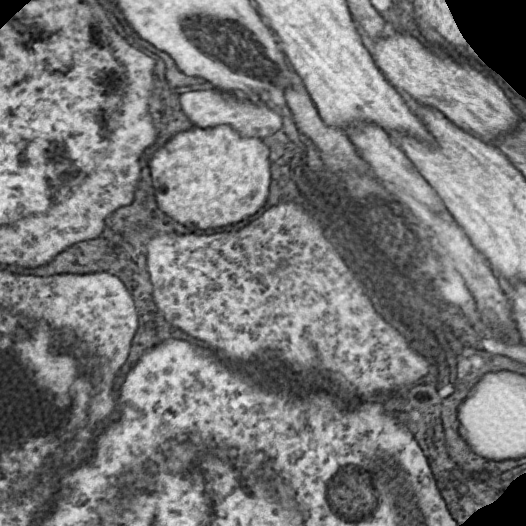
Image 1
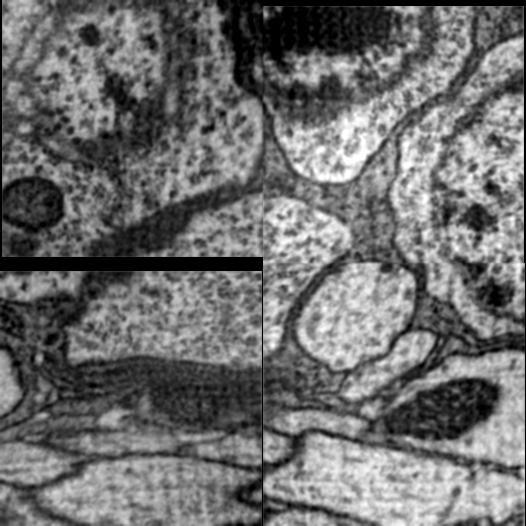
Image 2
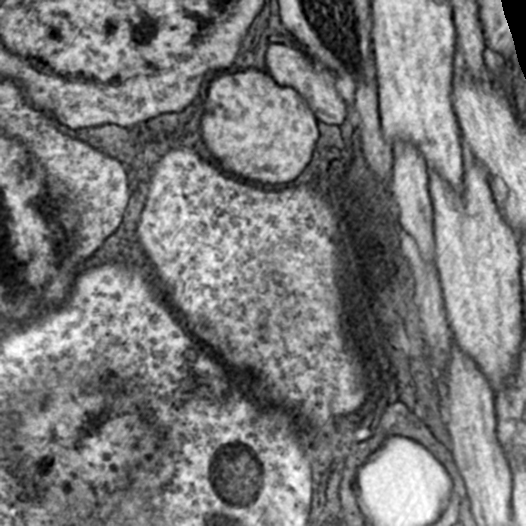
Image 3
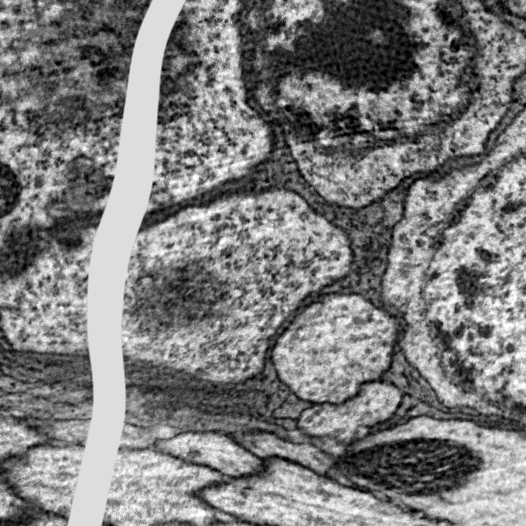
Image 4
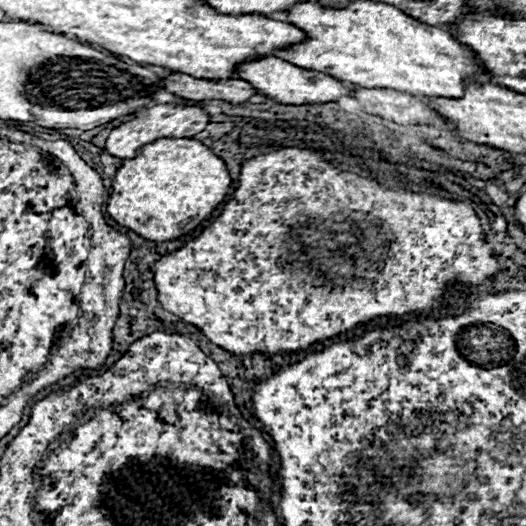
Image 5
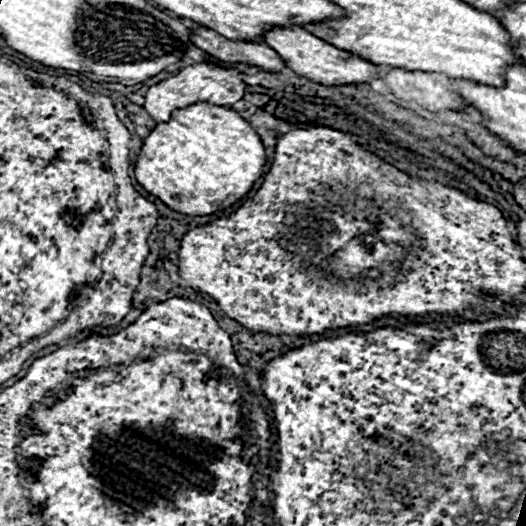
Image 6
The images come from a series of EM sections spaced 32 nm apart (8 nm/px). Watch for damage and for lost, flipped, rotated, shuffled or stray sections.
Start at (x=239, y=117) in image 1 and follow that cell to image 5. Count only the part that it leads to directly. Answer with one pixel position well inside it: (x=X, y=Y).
(x=125, y=142)

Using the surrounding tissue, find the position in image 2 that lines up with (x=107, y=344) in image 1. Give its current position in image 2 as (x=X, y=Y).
(x=300, y=129)

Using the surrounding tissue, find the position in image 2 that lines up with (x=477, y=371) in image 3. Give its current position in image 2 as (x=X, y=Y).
(x=66, y=476)

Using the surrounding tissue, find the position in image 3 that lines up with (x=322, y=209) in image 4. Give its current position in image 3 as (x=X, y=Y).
(x=140, y=195)

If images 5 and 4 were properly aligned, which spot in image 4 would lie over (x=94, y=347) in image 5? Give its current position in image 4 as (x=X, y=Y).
(x=421, y=202)

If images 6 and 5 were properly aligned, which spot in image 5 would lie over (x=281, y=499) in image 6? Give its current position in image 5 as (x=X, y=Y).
(x=295, y=525)

